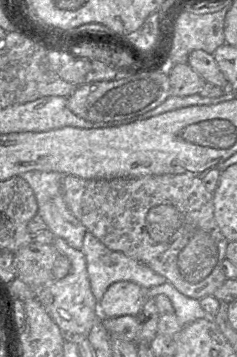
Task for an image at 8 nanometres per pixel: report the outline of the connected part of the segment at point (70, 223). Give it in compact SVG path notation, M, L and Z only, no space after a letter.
M29 171L21 176L31 187L38 205L37 214L56 238L64 239L71 247L81 250L87 229L66 206L62 195L63 174Z

